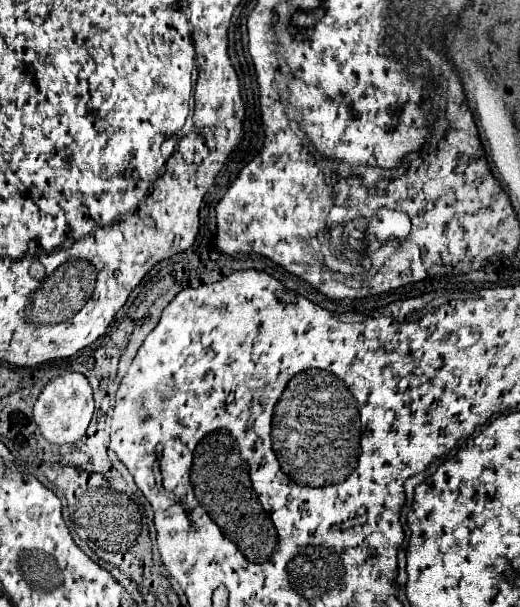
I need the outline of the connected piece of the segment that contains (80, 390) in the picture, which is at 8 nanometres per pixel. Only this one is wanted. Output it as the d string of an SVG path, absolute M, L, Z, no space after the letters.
M68 372L62 376L52 378L40 392L34 404L34 422L40 428L40 434L56 446L62 444L76 444L84 434L94 414L94 396L92 386L84 374Z

